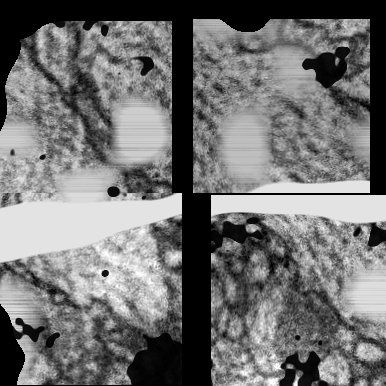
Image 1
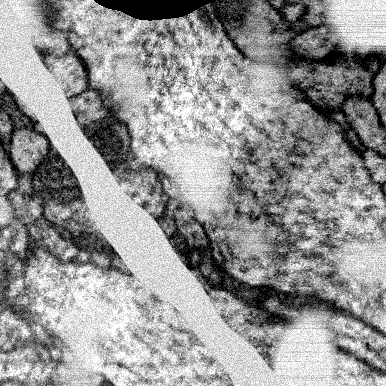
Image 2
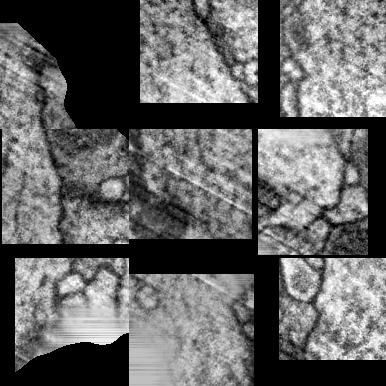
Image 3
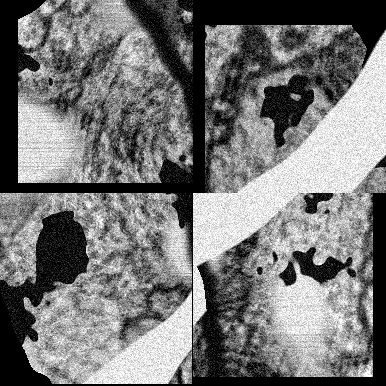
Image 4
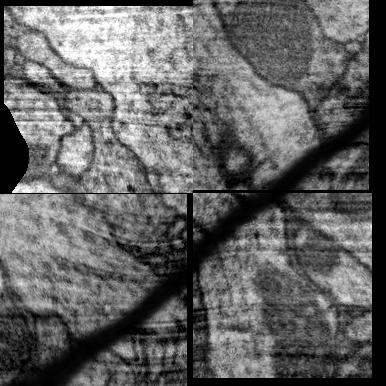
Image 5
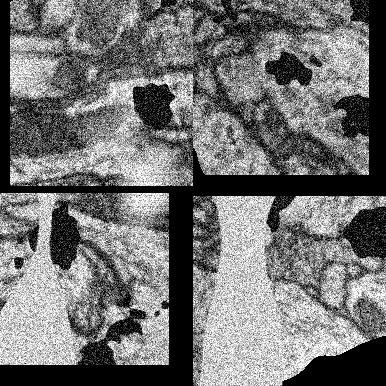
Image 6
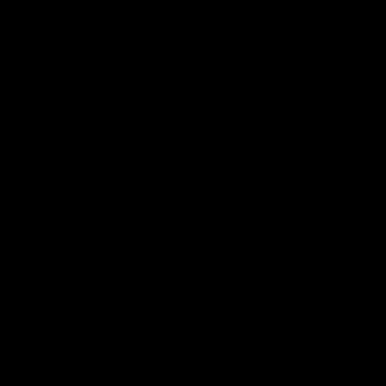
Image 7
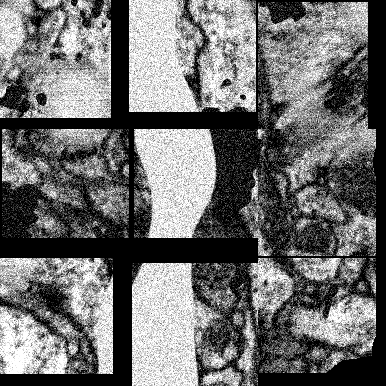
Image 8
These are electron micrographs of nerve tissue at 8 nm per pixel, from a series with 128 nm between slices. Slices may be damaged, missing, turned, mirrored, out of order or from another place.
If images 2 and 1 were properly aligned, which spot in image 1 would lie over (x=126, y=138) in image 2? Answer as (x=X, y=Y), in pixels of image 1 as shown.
(x=311, y=296)

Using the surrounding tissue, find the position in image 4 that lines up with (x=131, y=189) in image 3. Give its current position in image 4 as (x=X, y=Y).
(x=211, y=84)

